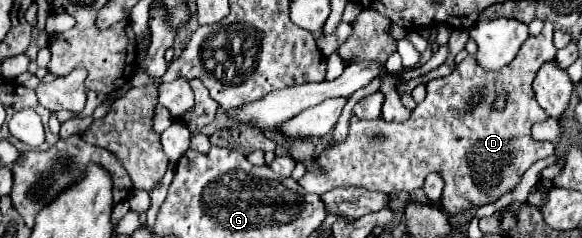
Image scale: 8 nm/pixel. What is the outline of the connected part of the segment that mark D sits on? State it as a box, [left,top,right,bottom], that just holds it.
[297,21,553,215]

